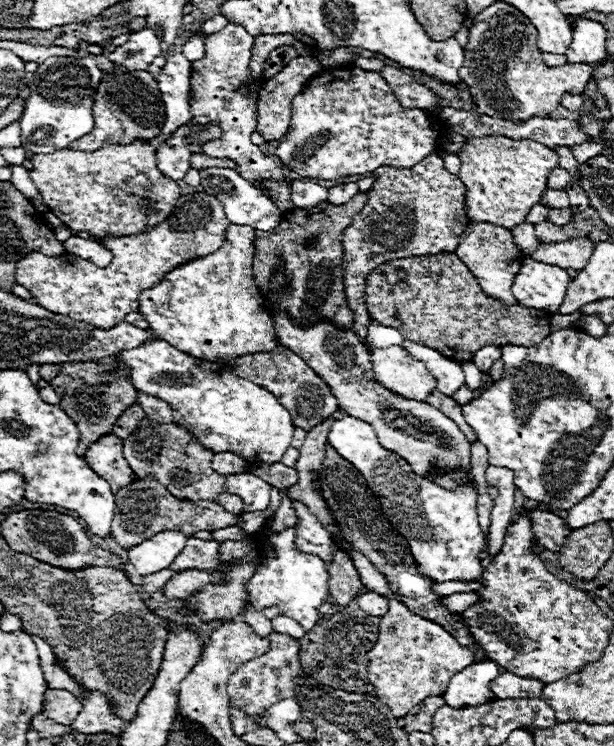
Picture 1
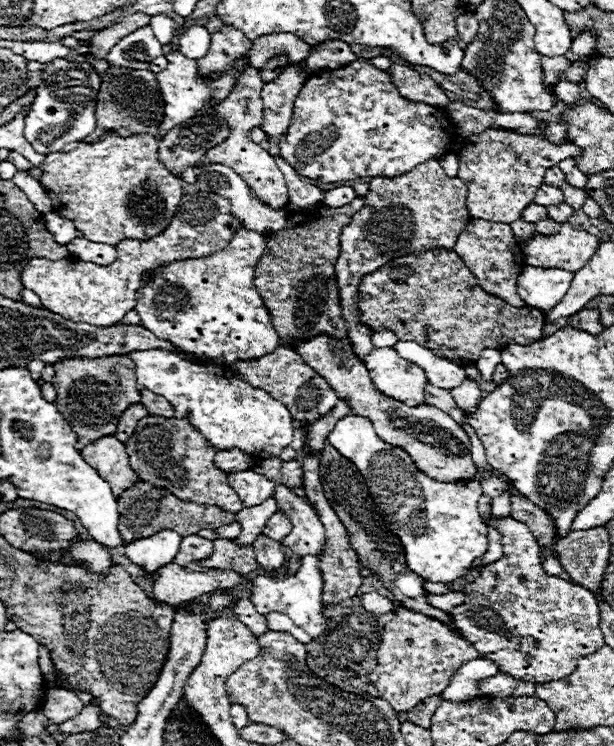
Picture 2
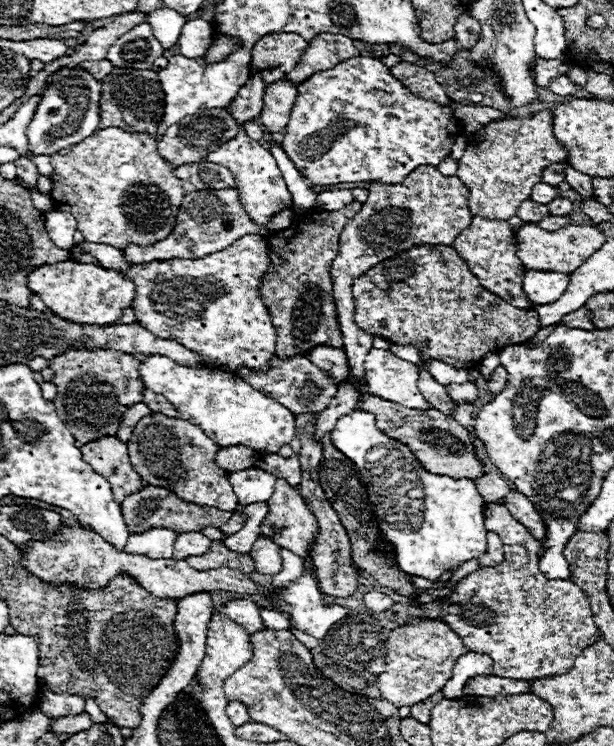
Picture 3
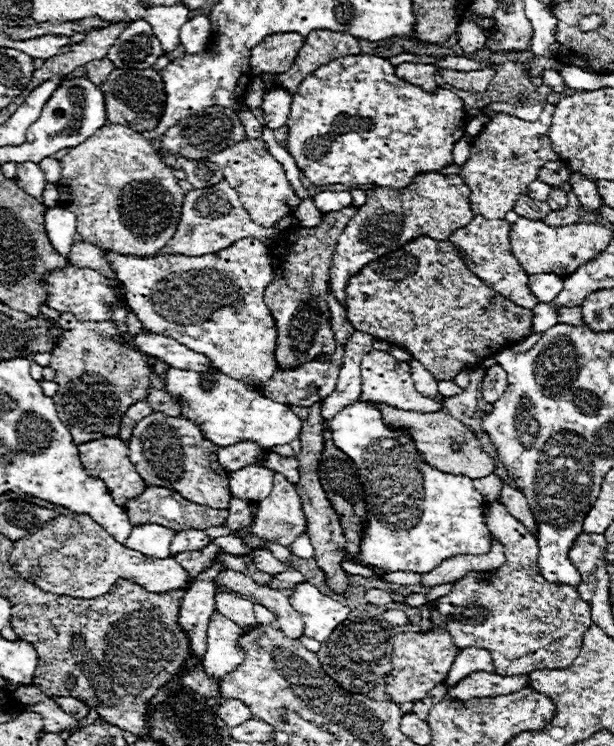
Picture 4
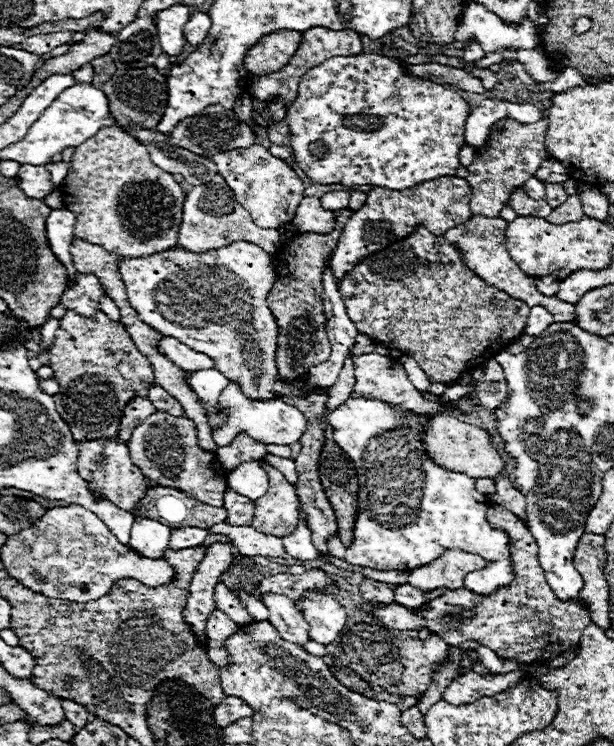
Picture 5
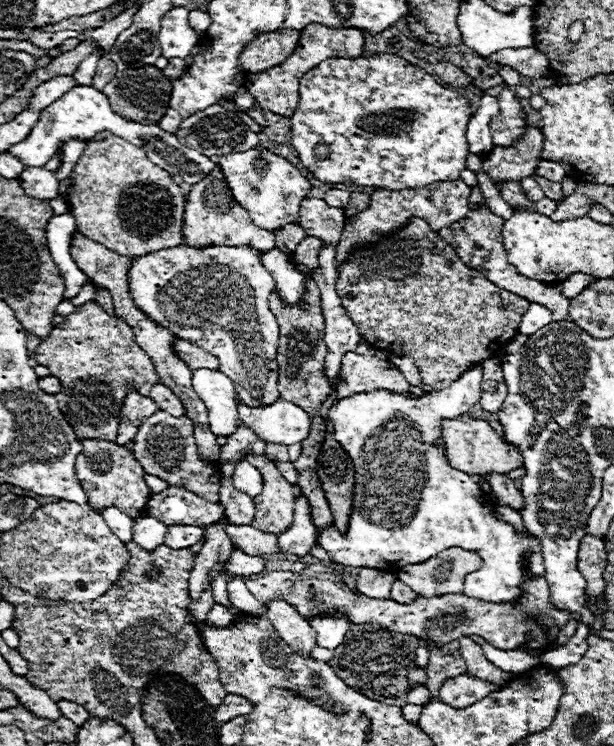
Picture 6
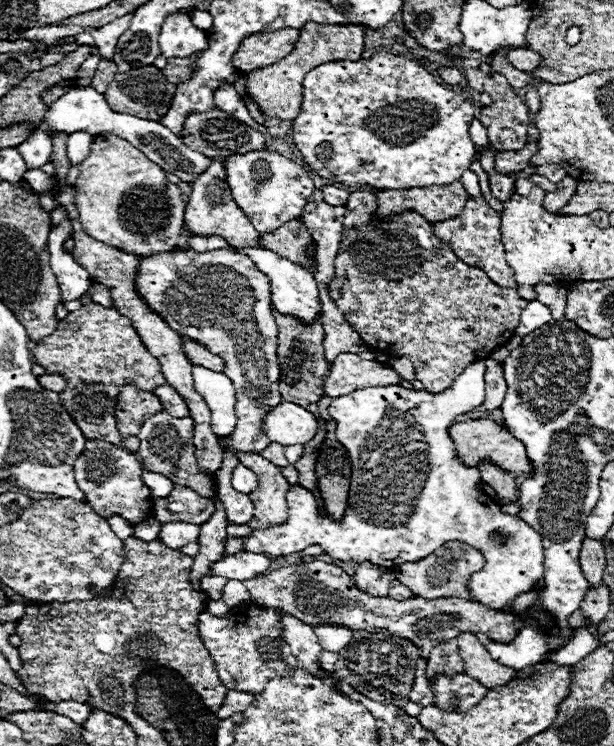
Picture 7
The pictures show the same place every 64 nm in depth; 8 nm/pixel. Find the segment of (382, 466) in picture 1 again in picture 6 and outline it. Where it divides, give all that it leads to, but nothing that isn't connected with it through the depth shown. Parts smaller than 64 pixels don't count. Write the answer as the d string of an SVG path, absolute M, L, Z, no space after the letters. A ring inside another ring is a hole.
M476 364L472 368L468 368L456 382L452 382L448 388L440 390L440 392L426 392L424 396L404 396L404 394L396 394L396 392L388 392L388 390L374 390L374 392L358 392L358 394L352 394L348 398L340 398L340 402L332 404L330 412L328 412L328 418L334 422L334 436L336 440L344 446L344 450L350 454L352 462L354 462L354 478L356 478L356 484L354 484L354 496L352 496L352 514L350 514L350 520L348 520L348 530L346 534L342 534L336 526L326 526L324 530L316 530L314 522L312 522L312 516L310 516L310 508L308 508L308 500L298 494L296 500L294 500L294 522L290 526L290 532L286 532L284 536L276 536L278 538L278 546L280 546L280 540L316 540L328 554L330 558L334 558L338 564L346 564L346 566L368 566L368 568L378 568L378 570L398 570L400 566L406 566L406 564L416 564L416 562L424 562L432 556L436 556L440 550L446 550L448 546L460 546L464 550L472 550L472 552L478 552L480 558L483 560L482 567L470 573L466 576L464 582L464 594L470 597L478 598L487 602L502 603L512 601L518 597L521 593L521 584L525 580L525 572L522 566L522 556L527 552L531 553L530 556L530 577L536 578L536 576L542 576L544 574L544 566L542 566L542 544L540 540L530 534L530 532L518 532L514 530L508 522L502 522L498 518L494 518L494 498L486 492L480 490L480 476L476 474L466 474L462 470L456 470L448 464L448 458L446 458L446 444L444 444L444 438L442 438L442 422L444 420L454 420L456 416L468 412L474 404L480 402L480 382L482 382L482 366Z

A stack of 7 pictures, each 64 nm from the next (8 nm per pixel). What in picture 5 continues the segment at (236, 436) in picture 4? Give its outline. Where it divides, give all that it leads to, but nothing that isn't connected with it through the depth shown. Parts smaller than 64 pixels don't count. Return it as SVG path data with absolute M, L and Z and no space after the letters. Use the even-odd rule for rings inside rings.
M230 382L230 386L220 396L220 404L230 410L230 420L224 428L212 432L212 438L218 446L226 446L228 442L232 442L232 436L236 436L238 432L252 434L252 438L256 438L258 442L264 442L264 444L290 446L290 444L298 442L306 430L306 418L296 406L290 406L290 404L282 402L280 398L266 400L266 402L252 402L252 400L244 398L244 394L240 394L238 384L234 384L234 382Z

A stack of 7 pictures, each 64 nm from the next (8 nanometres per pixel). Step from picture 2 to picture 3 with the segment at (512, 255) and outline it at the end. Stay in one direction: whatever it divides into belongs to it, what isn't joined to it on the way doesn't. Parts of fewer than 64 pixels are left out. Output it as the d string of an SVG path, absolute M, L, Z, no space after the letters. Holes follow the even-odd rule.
M474 216L472 224L456 236L452 246L464 258L464 262L468 264L472 274L476 274L480 284L486 286L486 290L500 294L500 298L504 298L506 302L512 302L512 306L532 308L532 304L530 304L530 300L522 288L524 266L516 256L514 230L506 220L486 220L486 218Z

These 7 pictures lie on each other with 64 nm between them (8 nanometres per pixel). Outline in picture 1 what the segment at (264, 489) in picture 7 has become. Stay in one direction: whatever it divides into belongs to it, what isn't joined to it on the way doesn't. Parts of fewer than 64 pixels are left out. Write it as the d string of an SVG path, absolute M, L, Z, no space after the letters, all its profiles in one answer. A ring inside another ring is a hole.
M292 500L294 510L296 510L296 538L294 544L300 552L306 554L316 554L322 560L328 562L328 558L332 556L330 552L330 534L328 530L320 524L320 520L308 510L308 506L304 506L298 500Z

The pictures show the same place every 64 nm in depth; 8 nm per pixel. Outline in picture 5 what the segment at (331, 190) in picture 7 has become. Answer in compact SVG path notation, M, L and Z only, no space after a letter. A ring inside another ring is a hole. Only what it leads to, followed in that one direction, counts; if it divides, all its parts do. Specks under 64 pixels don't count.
M328 192L324 194L322 198L322 206L326 210L342 210L342 208L348 208L348 200L350 200L350 194L348 192Z

